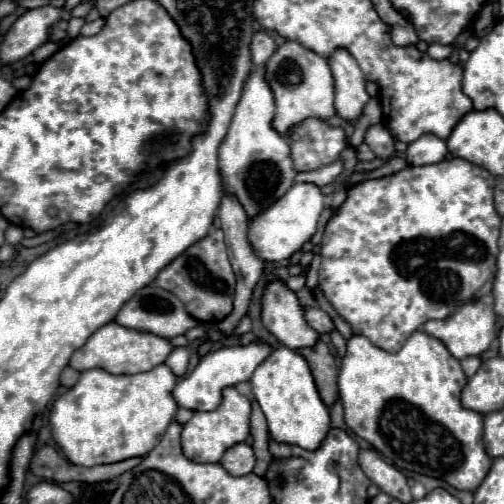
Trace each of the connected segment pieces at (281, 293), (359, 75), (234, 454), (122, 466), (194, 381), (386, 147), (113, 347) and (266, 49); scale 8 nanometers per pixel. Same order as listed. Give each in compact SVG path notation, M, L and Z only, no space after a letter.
M273 280L265 288L261 320L263 326L291 350L311 348L319 340L319 334L305 322L295 292L291 292L283 282Z
M337 48L327 62L335 80L337 114L349 122L357 122L363 106L369 102L369 94L365 90L365 76L357 60L345 48Z
M235 444L225 452L225 456L219 460L219 464L231 474L231 476L245 476L255 466L255 454L253 448L247 444Z
M43 446L41 450L35 452L33 460L31 460L31 472L47 482L55 482L55 484L63 484L63 482L101 482L101 480L113 480L117 476L121 476L123 472L131 470L133 466L137 466L141 462L141 458L131 458L131 460L123 460L123 462L115 462L115 464L105 464L105 466L75 466L71 462L67 462L55 448L51 446Z
M251 342L249 346L233 346L233 348L221 348L215 352L205 354L199 364L181 380L177 380L171 396L181 408L189 410L213 410L221 402L221 390L227 386L235 386L239 382L247 382L253 376L253 370L257 364L261 364L271 352L271 346L261 342Z
M375 124L369 126L367 134L365 134L365 144L375 152L377 158L381 160L389 160L391 156L395 156L395 148L393 148L393 136L387 130L385 124Z
M109 322L103 328L99 328L87 340L87 344L71 356L69 366L79 370L79 372L101 368L109 374L139 374L139 372L147 372L147 370L163 364L171 350L173 350L173 346L165 338L145 334L145 332L137 332L137 330L129 330L129 328L119 326L117 322Z
M255 32L251 40L251 60L255 66L263 66L267 58L277 50L277 44L267 32Z

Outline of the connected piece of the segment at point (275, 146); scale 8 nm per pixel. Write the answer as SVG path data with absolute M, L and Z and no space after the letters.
M253 68L245 80L241 100L219 148L219 168L225 192L239 198L247 216L255 216L275 204L293 186L293 178L297 174L289 156L287 140L271 126L273 116L275 102L265 80L265 68Z

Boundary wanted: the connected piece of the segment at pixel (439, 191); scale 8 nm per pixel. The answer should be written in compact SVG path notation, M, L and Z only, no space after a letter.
M449 158L437 164L429 166L407 166L401 172L395 172L391 176L379 178L379 180L367 180L363 184L357 184L345 204L339 208L337 214L331 216L323 240L321 240L321 268L319 268L319 286L327 300L333 304L333 308L351 324L351 330L355 334L367 336L375 346L387 350L387 352L397 352L405 340L419 330L427 320L439 320L449 316L457 306L485 296L493 288L493 278L495 278L495 258L499 252L497 240L499 240L499 226L501 226L501 216L497 214L493 206L493 188L495 188L495 178L481 166L471 164L463 158Z

